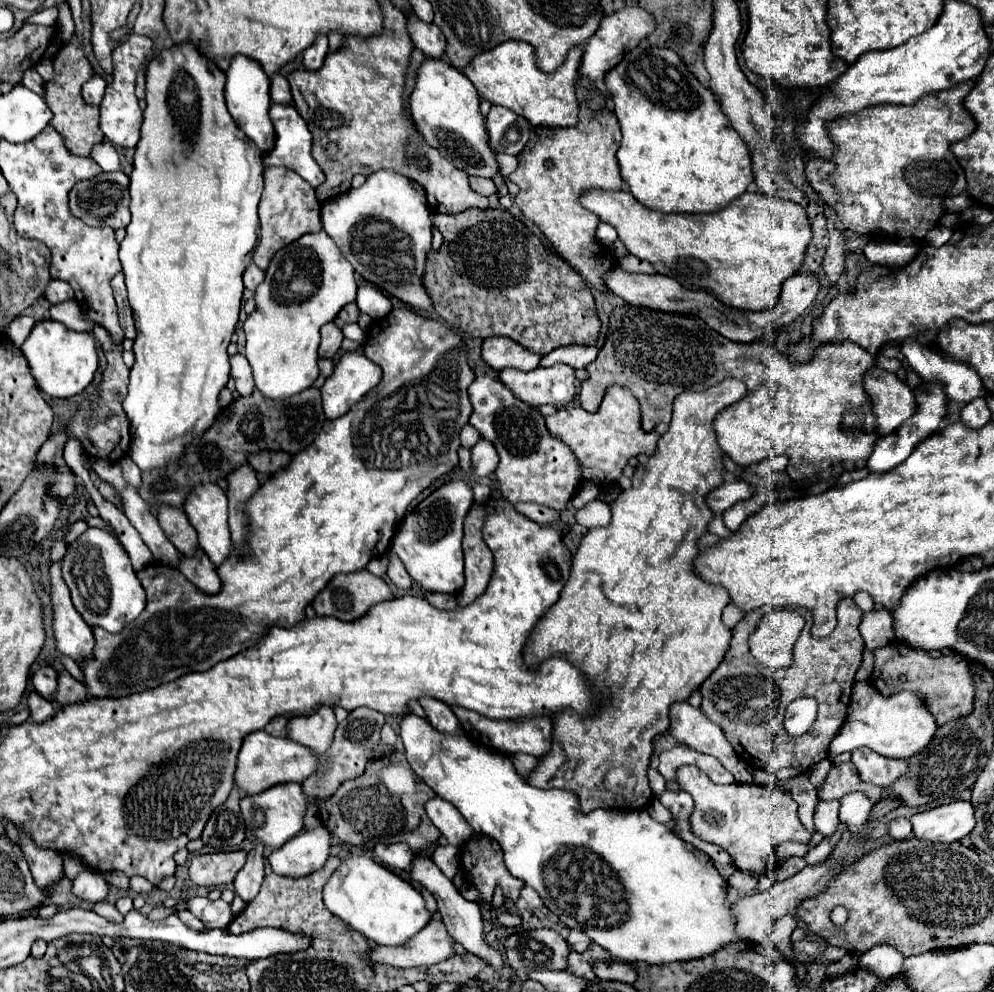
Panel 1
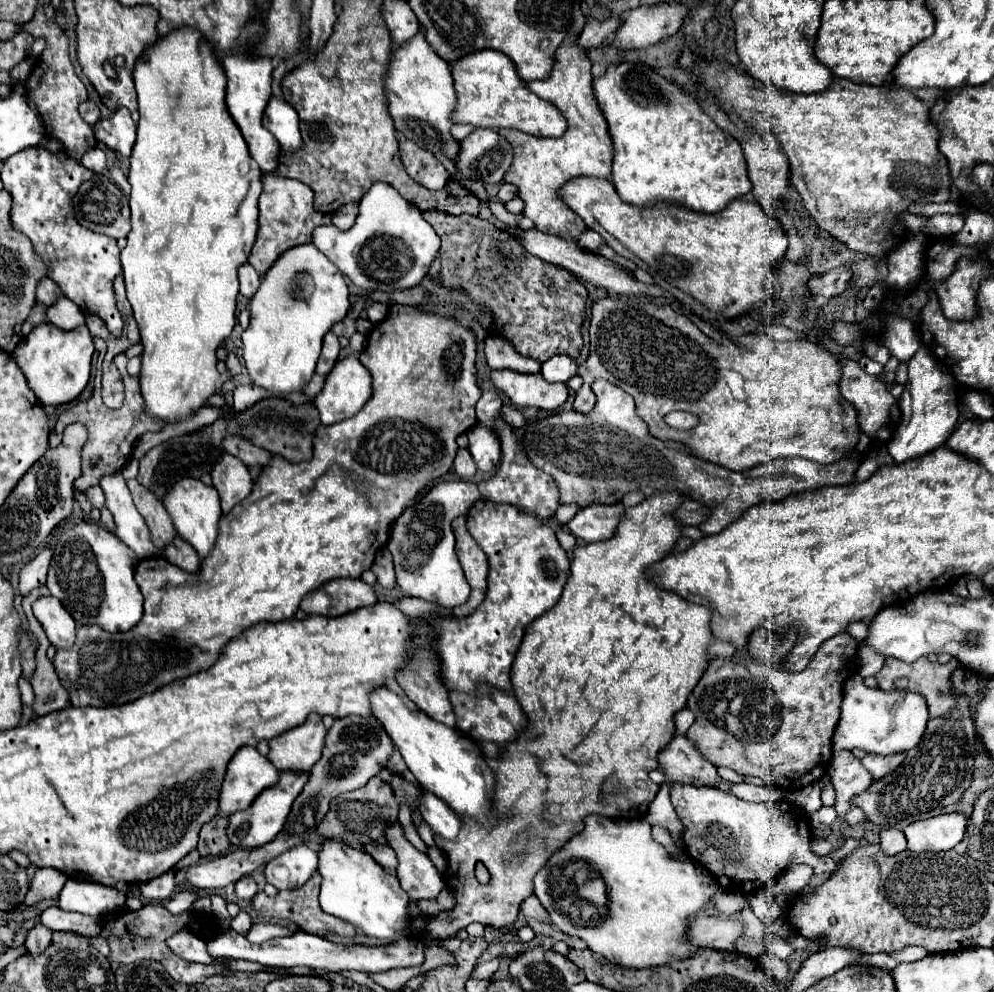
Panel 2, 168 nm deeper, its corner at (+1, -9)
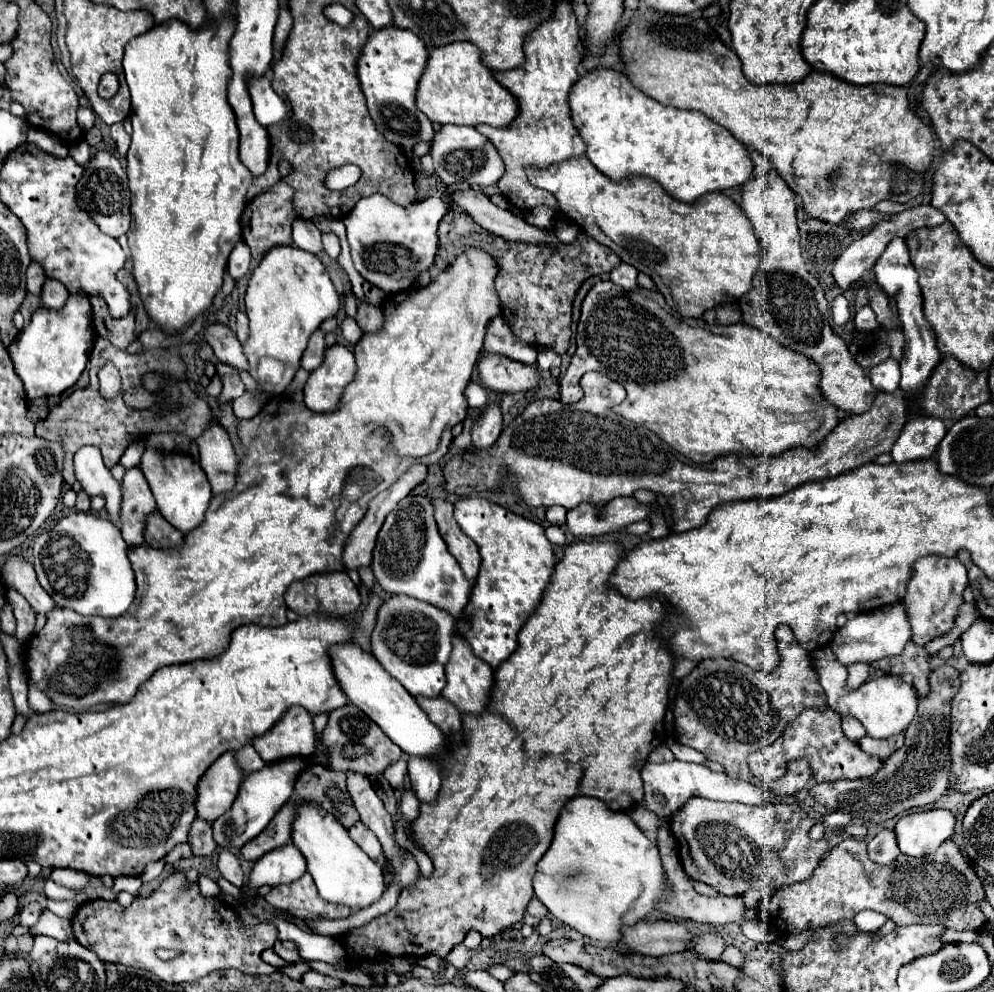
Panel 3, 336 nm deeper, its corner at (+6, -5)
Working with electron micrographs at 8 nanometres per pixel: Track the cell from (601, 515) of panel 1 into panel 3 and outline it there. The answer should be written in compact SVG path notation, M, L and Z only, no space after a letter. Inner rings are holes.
M615 497L605 505L581 503L567 513L567 529L575 537L599 537L635 521L645 521L651 511L651 505L643 505L633 497Z

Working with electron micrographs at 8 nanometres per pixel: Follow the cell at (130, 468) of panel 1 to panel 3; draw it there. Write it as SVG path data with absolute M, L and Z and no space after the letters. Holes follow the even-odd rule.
M133 467L125 473L121 481L123 491L123 503L121 503L121 533L123 539L131 545L143 545L145 543L145 517L147 513L153 513L157 509L153 493L149 489L149 483L145 481L145 475L139 467Z

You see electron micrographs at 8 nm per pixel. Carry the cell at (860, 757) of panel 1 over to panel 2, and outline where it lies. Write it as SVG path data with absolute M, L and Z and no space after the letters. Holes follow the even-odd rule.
M868 753L868 755L864 755L864 759L862 759L864 767L872 773L874 779L888 775L888 773L894 771L902 761L904 761L904 753L896 753L896 755L874 755L874 753Z

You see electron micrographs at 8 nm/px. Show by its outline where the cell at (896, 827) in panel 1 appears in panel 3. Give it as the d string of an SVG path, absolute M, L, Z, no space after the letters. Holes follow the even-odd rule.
M881 829L869 843L867 847L869 859L879 863L879 865L889 865L893 859L897 859L897 855L901 853L897 849L897 839L893 837L891 829Z

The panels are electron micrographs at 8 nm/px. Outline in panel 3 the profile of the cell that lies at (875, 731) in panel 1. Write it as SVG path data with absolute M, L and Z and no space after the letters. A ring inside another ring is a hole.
M819 647L813 651L813 663L819 671L819 681L821 687L827 693L827 705L829 709L833 709L841 719L843 717L855 717L865 729L869 737L875 739L887 739L891 735L903 733L909 723L913 721L915 713L917 713L917 691L913 689L913 685L905 683L903 679L895 677L895 675L883 675L883 677L875 677L865 681L861 687L851 689L847 687L847 667L841 665L829 647Z

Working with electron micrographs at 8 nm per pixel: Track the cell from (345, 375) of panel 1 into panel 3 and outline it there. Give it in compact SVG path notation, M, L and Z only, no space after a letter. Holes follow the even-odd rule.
M333 345L325 351L325 361L309 375L305 405L315 413L331 413L337 409L345 387L355 377L355 357L343 345Z

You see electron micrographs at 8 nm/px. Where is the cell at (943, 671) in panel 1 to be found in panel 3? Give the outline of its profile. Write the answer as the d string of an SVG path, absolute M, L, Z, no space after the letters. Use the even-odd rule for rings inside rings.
M911 643L905 647L905 651L899 657L889 657L871 663L873 669L887 673L887 675L903 675L909 673L913 675L913 687L917 689L919 697L927 697L929 693L929 675L931 675L931 665L929 665L929 653L925 647Z

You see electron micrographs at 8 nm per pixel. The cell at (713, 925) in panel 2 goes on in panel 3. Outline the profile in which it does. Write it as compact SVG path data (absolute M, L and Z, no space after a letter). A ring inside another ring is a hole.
M659 919L655 923L639 923L623 931L623 943L641 955L669 955L685 951L693 945L693 933L685 923Z

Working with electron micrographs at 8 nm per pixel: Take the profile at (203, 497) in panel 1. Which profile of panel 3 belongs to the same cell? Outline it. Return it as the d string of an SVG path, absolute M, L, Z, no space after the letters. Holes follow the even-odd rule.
M147 449L141 457L139 467L151 485L153 497L157 501L157 511L161 511L161 515L175 529L179 529L181 533L189 533L197 525L201 525L213 493L211 493L211 485L209 485L205 473L199 465L195 465L189 457L181 457L181 455L163 457L163 455L155 453L153 449Z

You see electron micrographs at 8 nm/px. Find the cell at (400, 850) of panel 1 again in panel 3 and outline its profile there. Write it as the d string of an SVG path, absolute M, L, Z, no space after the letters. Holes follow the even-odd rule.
M361 821L349 829L349 835L351 835L351 839L353 839L371 859L381 861L381 857L383 857L381 843L379 843L377 837L373 835L373 831L369 831Z

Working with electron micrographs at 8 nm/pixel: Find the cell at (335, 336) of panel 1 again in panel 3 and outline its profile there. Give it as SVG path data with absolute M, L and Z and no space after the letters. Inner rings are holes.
M317 329L311 339L309 339L309 345L303 353L303 359L301 359L301 367L307 369L307 371L313 371L321 365L323 361L323 353L327 349L327 343L325 343L325 333L321 329Z

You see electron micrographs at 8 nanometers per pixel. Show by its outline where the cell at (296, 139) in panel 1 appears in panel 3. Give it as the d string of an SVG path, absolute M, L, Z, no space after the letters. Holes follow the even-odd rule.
M259 77L249 81L249 93L251 93L251 101L253 101L253 113L257 113L257 121L263 127L281 123L283 119L287 119L287 105L285 101L273 91L271 83L267 77Z

